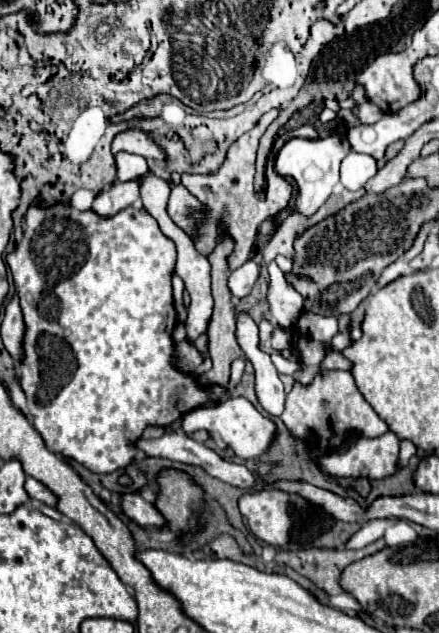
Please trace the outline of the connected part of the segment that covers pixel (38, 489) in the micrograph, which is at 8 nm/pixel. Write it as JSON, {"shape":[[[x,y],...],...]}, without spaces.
{"shape":[[[27,477],[27,481],[25,481],[25,491],[27,491],[27,495],[29,495],[31,499],[39,499],[39,501],[43,501],[45,505],[55,507],[55,503],[57,503],[55,495],[53,495],[43,483],[39,483],[39,481],[33,479],[33,477]]]}

